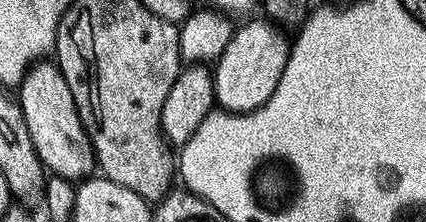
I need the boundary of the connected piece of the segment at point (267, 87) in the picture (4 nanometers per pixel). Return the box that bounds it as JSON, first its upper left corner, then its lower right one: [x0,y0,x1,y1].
[214,19,291,113]

